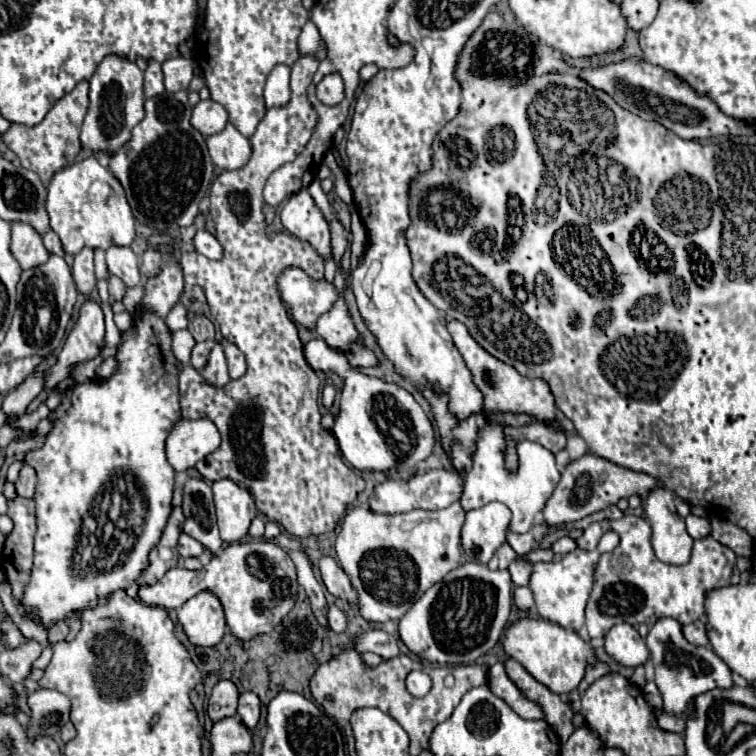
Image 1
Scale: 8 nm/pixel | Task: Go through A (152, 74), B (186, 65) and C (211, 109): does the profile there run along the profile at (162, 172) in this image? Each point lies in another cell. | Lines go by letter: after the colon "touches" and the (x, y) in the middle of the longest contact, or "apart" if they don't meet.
A: touches (156, 95)
B: touches (176, 91)
C: touches (192, 125)

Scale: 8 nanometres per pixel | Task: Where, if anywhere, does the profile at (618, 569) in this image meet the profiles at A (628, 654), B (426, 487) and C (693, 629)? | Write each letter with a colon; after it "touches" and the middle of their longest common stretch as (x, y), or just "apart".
A: touches (615, 625)
B: apart
C: touches (692, 621)

